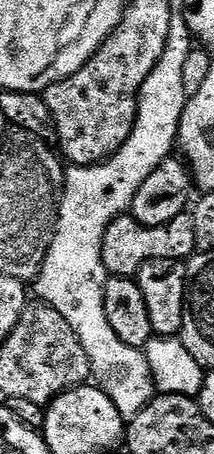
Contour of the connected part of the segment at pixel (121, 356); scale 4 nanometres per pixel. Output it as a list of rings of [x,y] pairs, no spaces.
[[[172,25],[166,52],[140,89],[136,127],[126,144],[105,162],[94,166],[69,165],[65,169],[56,235],[40,269],[40,276],[34,282],[34,290],[36,286],[40,293],[39,301],[62,312],[62,316],[66,316],[66,324],[74,328],[78,340],[82,340],[82,348],[86,348],[86,356],[92,361],[93,371],[104,377],[104,393],[110,396],[126,420],[136,418],[138,412],[147,408],[154,397],[154,383],[145,351],[122,344],[106,320],[104,285],[110,275],[102,260],[102,240],[108,225],[131,207],[146,176],[150,176],[150,172],[154,172],[154,168],[158,168],[158,164],[165,162],[177,149],[180,121],[189,99],[183,90],[183,68],[193,49],[194,38],[187,25]]]

